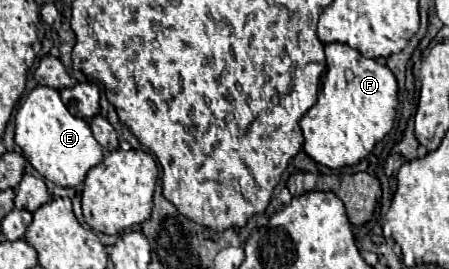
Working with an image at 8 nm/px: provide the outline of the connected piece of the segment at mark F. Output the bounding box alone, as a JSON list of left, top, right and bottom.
[300,44,398,168]

